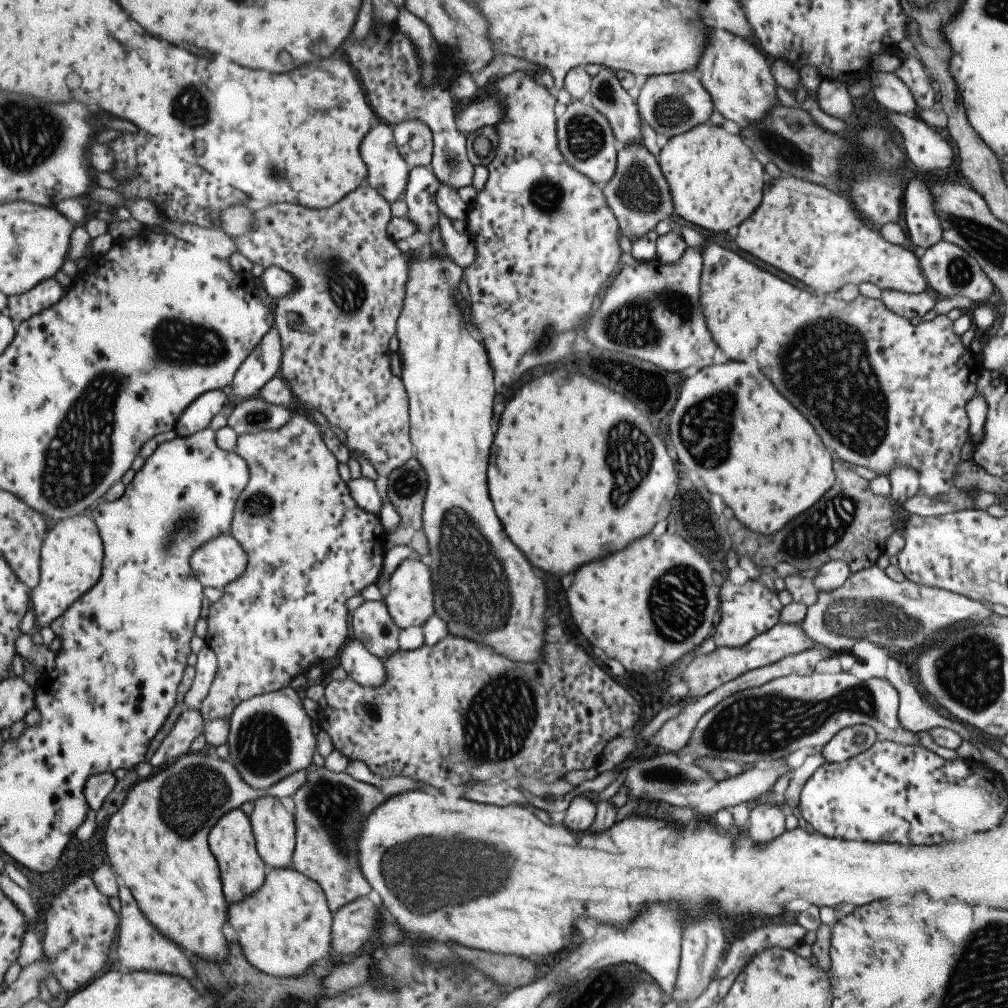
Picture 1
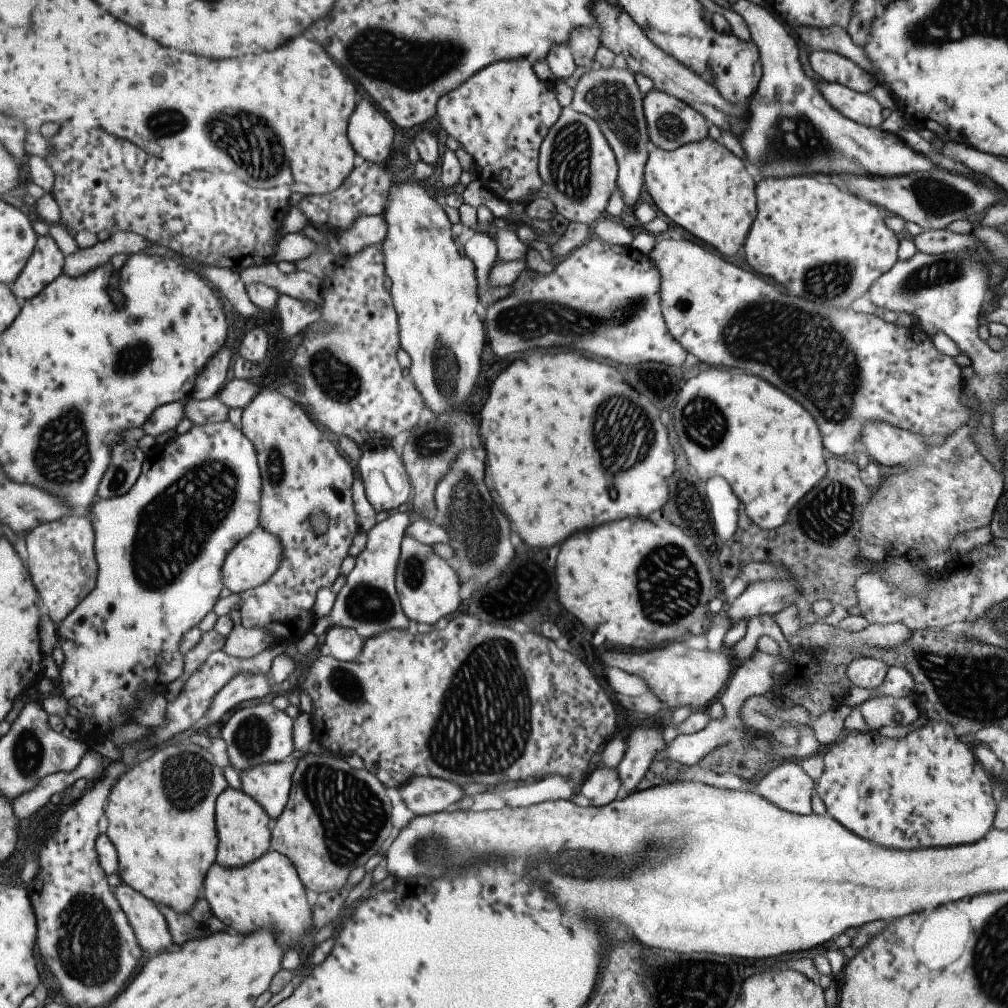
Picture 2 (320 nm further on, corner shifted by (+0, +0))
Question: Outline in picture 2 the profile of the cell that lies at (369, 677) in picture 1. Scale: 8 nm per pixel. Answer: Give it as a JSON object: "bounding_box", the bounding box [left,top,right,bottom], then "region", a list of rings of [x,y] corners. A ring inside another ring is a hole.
{"bounding_box":[320,626,364,662],"region":[[[334,626],[324,633],[320,645],[325,653],[345,662],[357,658],[364,640],[352,628]]]}

